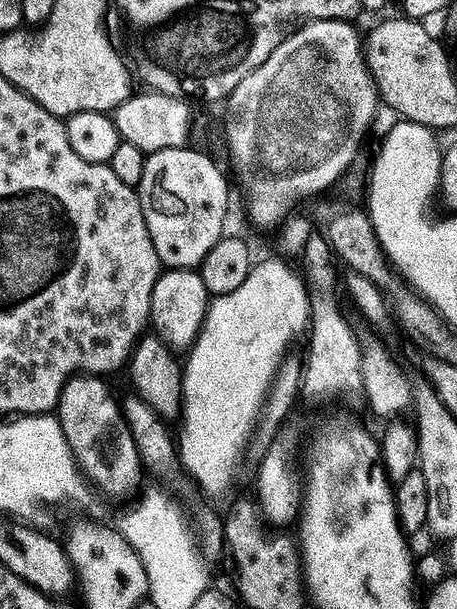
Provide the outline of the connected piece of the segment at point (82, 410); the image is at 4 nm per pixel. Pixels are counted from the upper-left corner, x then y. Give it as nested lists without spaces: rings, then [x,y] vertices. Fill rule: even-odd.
[[[98,376],[71,378],[62,393],[56,417],[62,423],[66,439],[74,449],[74,458],[91,487],[98,489],[99,486],[110,498],[133,499],[143,489],[144,463],[123,414],[123,403],[114,399],[113,392],[102,382],[105,381]]]

